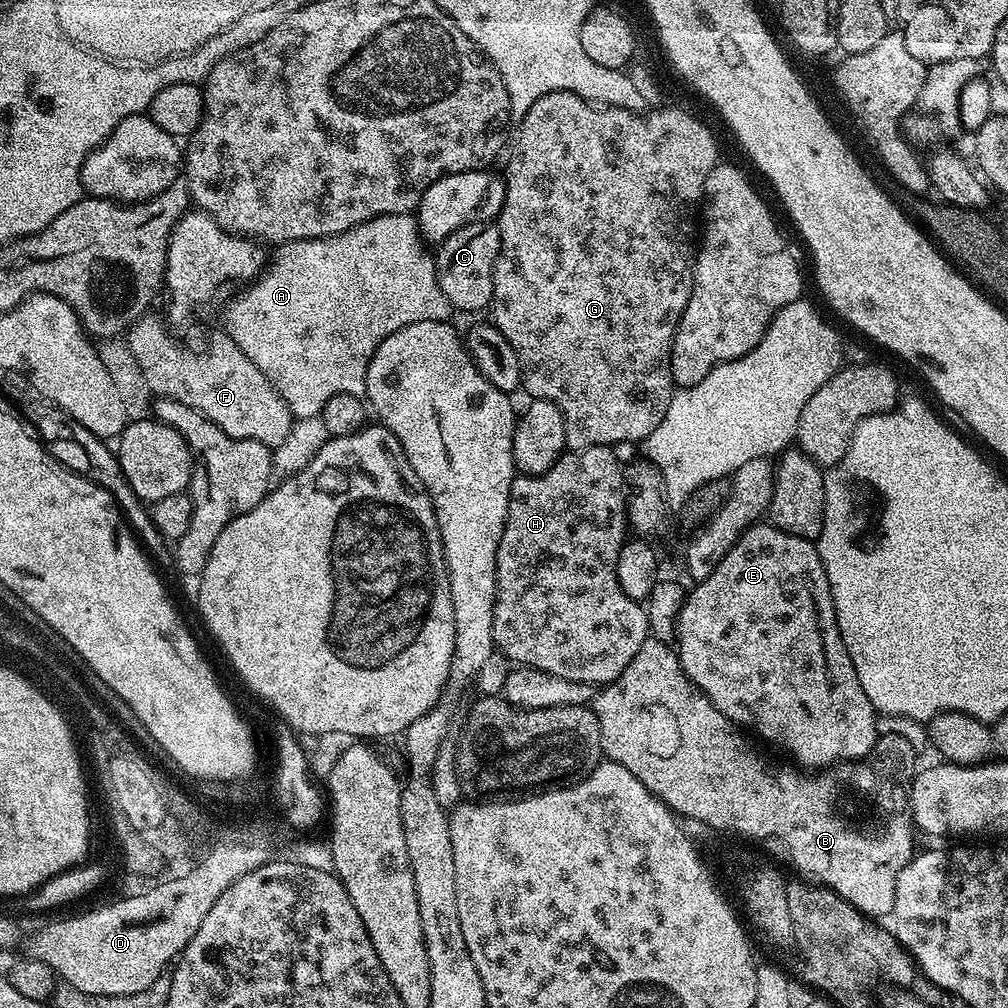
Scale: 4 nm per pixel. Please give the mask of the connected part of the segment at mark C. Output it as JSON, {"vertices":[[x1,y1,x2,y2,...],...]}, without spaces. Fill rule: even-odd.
{"vertices":[[483,220,462,226,458,230,454,230,454,234,450,234,446,239,439,241,437,248,440,249,435,249,434,259,438,274,438,286,442,286,442,294,446,294,446,298,450,298,453,309,457,313,480,312,483,308,485,311,491,305,494,294,494,268,500,253,499,223]]}

